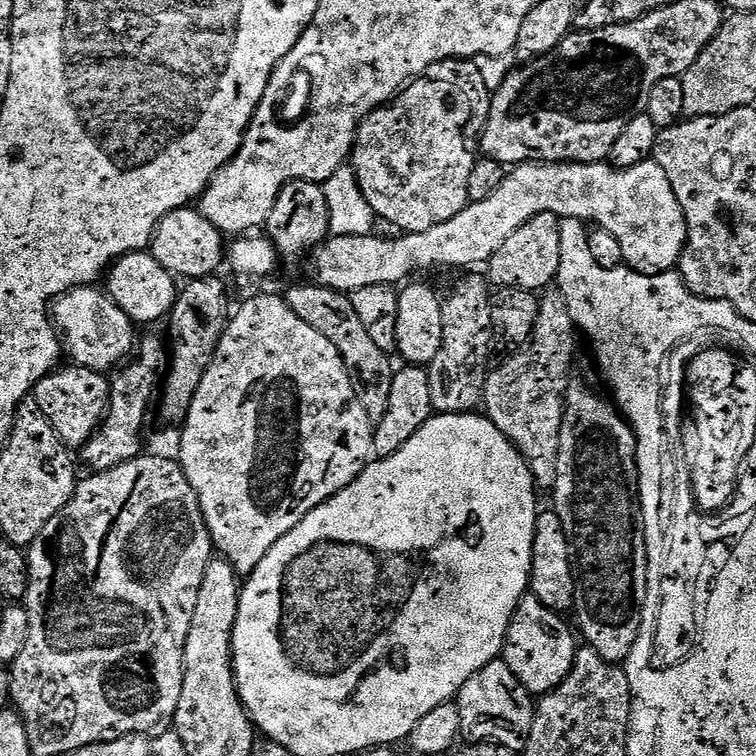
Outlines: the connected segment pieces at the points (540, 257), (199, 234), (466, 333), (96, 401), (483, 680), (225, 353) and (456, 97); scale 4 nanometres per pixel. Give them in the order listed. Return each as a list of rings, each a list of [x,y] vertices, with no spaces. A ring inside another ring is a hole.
[[[547,212],[538,214],[514,230],[514,234],[506,238],[506,246],[502,246],[502,250],[498,250],[490,262],[491,279],[496,279],[500,288],[517,288],[535,293],[539,293],[540,288],[546,287],[548,283],[552,284],[559,274],[559,258],[562,255],[561,221],[561,217]]]
[[[189,206],[179,208],[167,216],[156,229],[156,235],[150,245],[154,259],[177,278],[185,281],[202,280],[217,275],[226,264],[226,236],[207,220],[199,210]]]
[[[468,274],[465,280],[460,281],[456,289],[453,290],[449,296],[443,301],[444,305],[444,341],[442,342],[442,350],[438,350],[438,354],[434,357],[428,368],[428,377],[430,378],[430,390],[432,391],[432,407],[437,413],[443,414],[446,412],[470,412],[475,413],[477,409],[481,407],[484,398],[484,387],[488,384],[488,378],[490,375],[490,368],[488,369],[488,363],[492,360],[492,339],[497,339],[498,333],[496,331],[496,323],[494,322],[494,310],[492,309],[492,301],[494,299],[493,289],[488,289],[489,281],[483,280],[480,276],[472,276],[476,274]]]
[[[71,366],[57,367],[51,375],[39,381],[34,389],[34,403],[40,408],[50,424],[69,449],[80,450],[96,435],[102,421],[108,415],[112,402],[112,385],[103,372]]]
[[[503,659],[493,660],[478,674],[472,676],[466,682],[466,686],[460,688],[458,707],[460,709],[460,731],[465,737],[469,736],[469,741],[501,744],[517,754],[523,753],[528,747],[528,739],[532,737],[532,727],[536,717],[536,704],[532,693],[526,690],[526,686],[522,686],[522,682],[518,682],[514,670],[510,670],[510,666],[505,664]]]
[[[256,296],[244,305],[235,309],[234,315],[228,321],[228,328],[220,339],[218,350],[198,386],[194,402],[188,411],[188,419],[182,425],[180,432],[180,451],[178,463],[184,469],[188,481],[198,494],[200,509],[204,515],[206,526],[212,535],[212,547],[223,559],[229,560],[235,566],[241,577],[251,576],[256,567],[268,554],[275,544],[286,538],[295,527],[319,506],[332,496],[337,496],[346,486],[354,483],[364,473],[374,456],[372,437],[374,435],[374,421],[358,402],[356,391],[352,385],[350,374],[342,362],[342,354],[326,338],[326,334],[318,334],[314,326],[306,326],[294,310],[290,310],[287,299],[276,296]]]
[[[432,78],[413,80],[389,104],[372,112],[360,126],[350,157],[350,167],[356,173],[366,202],[370,202],[372,213],[404,234],[434,230],[434,226],[450,222],[450,218],[468,207],[470,174],[478,159],[480,133],[484,131],[492,105],[491,95],[483,96],[472,84],[428,79]]]

